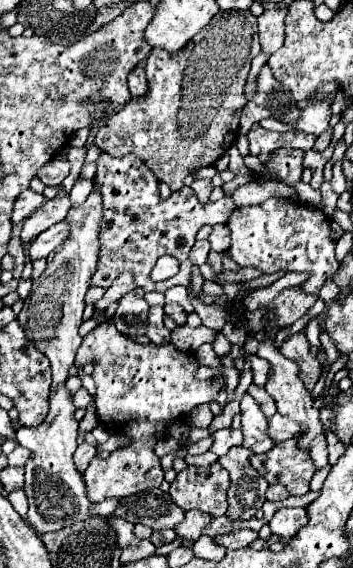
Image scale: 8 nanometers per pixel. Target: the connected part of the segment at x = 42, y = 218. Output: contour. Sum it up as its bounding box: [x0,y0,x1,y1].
[21,188,71,244]

